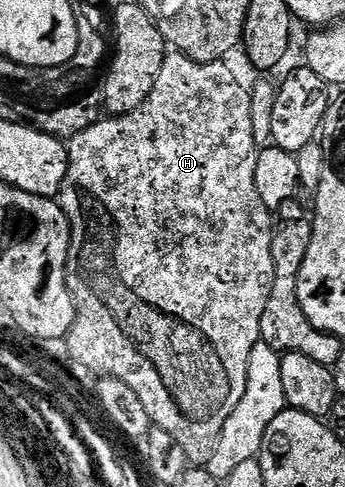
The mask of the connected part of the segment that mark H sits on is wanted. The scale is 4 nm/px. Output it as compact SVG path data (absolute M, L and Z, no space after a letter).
M180 52L166 53L159 80L155 80L155 88L151 88L151 96L143 105L130 114L106 117L87 128L87 132L79 132L79 136L68 139L69 171L59 195L60 204L69 218L69 226L73 229L73 238L105 240L105 250L121 250L121 254L129 256L129 262L123 260L123 256L79 256L76 261L89 273L87 278L92 288L112 302L110 310L117 322L123 322L124 327L128 327L126 336L158 371L165 373L172 401L178 404L177 412L166 410L153 414L152 425L157 430L166 430L174 438L173 442L186 451L188 461L193 464L209 463L213 449L219 444L219 436L223 436L223 424L231 412L239 408L239 400L243 400L247 392L249 361L255 344L261 341L263 316L277 275L273 259L274 215L263 204L259 188L255 186L255 164L259 149L252 135L252 96L247 86L233 75L232 68L225 65L229 64L224 61L196 62Z

